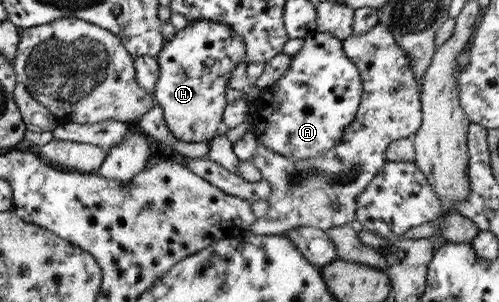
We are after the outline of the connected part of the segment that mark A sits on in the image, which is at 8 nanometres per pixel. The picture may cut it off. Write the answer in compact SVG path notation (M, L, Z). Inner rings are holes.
M317 31L305 38L283 77L254 99L257 113L253 131L258 142L297 162L317 158L342 140L346 128L354 121L363 94L359 70L347 57L342 41L332 34Z

